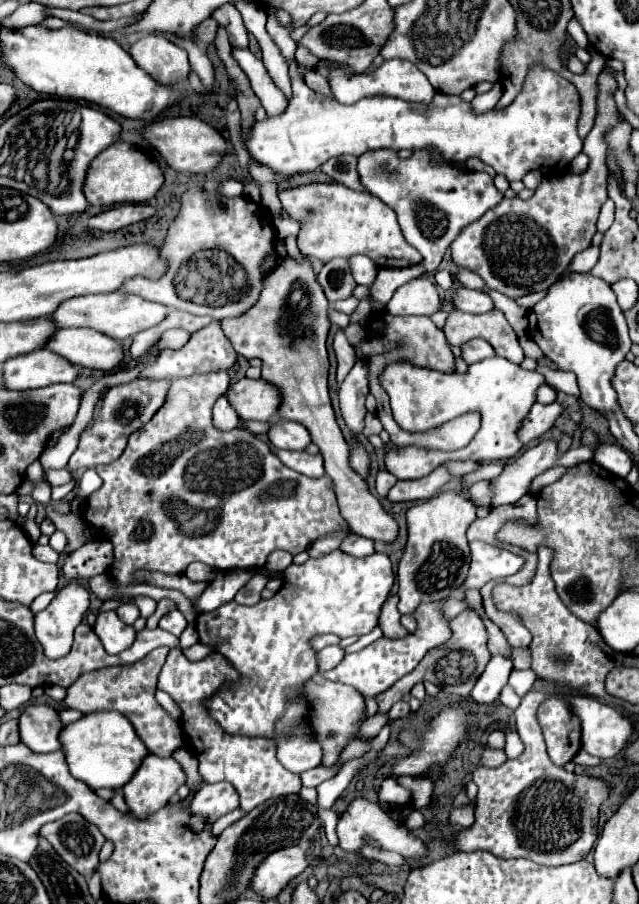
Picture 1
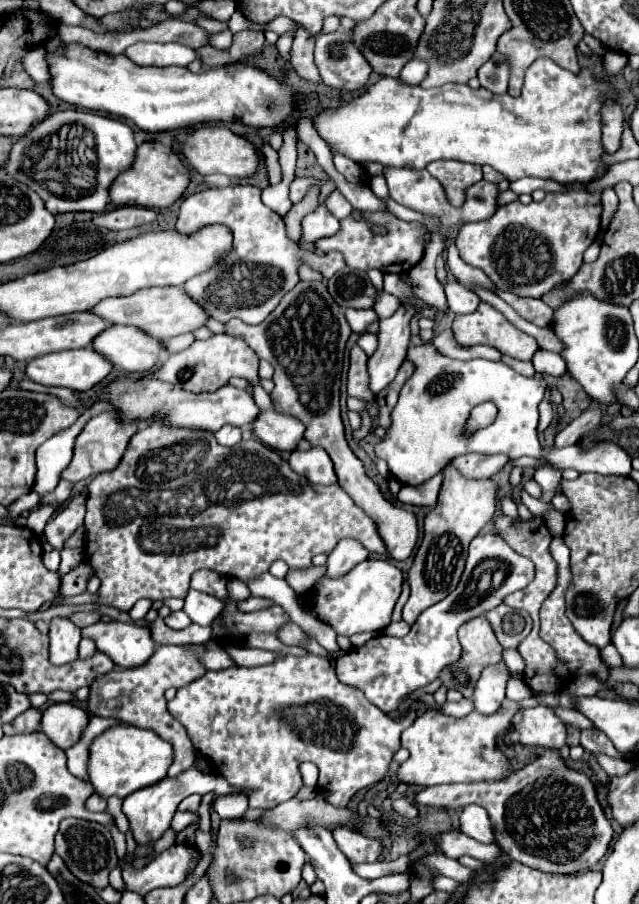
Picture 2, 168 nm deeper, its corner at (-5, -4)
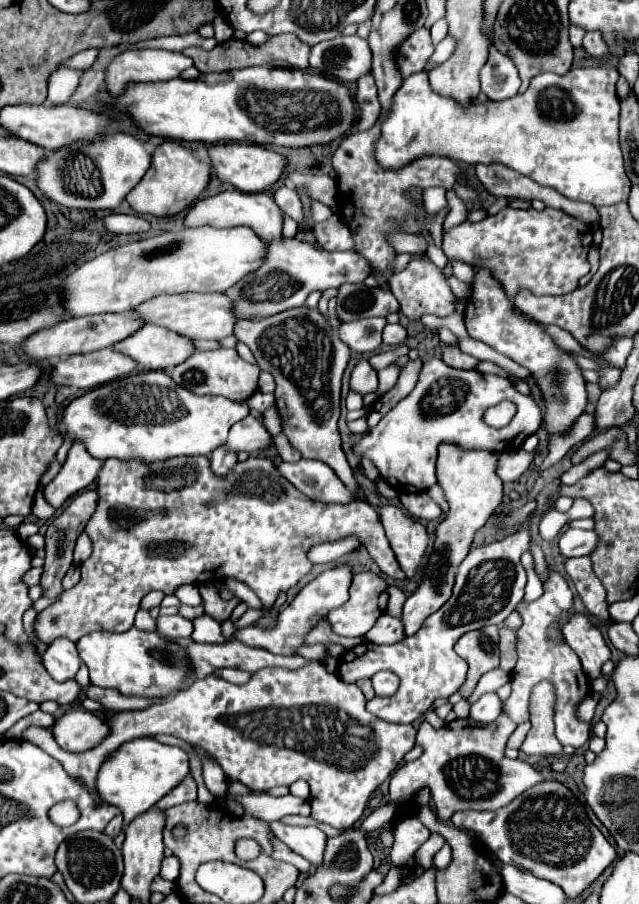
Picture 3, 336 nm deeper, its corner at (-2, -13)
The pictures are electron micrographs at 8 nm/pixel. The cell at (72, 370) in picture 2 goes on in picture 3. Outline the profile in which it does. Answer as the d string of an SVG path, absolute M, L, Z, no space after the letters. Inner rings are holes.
M107 347L61 359L59 365L53 367L51 379L57 385L69 385L89 391L133 371L137 371L137 363L129 355Z

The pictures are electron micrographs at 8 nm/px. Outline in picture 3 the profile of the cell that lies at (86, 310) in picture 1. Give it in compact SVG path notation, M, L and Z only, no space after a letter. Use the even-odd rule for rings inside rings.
M179 293L179 295L161 295L153 301L145 301L145 305L137 307L137 313L145 313L149 323L165 325L167 329L177 329L193 339L225 339L233 335L233 327L237 323L235 305L223 293Z

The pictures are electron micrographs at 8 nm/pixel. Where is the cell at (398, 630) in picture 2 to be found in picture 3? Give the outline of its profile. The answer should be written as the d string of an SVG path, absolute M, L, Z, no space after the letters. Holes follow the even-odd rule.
M383 613L379 617L379 621L369 629L369 633L365 637L371 643L377 643L377 645L393 645L393 643L397 643L397 641L401 641L405 637L403 623L397 617L391 617L391 615Z

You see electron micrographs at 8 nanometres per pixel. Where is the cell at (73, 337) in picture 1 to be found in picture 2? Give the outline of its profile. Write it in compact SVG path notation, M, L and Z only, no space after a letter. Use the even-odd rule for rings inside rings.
M112 326L100 332L90 344L94 352L100 352L114 368L122 372L150 372L160 354L162 342L146 336L132 326Z

